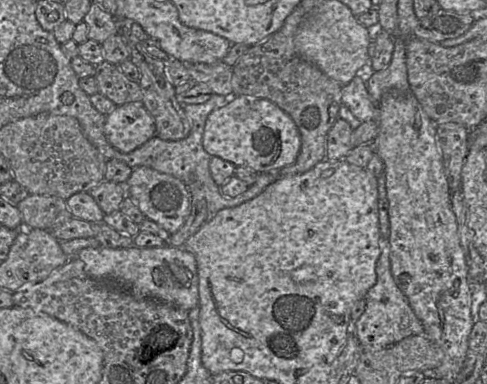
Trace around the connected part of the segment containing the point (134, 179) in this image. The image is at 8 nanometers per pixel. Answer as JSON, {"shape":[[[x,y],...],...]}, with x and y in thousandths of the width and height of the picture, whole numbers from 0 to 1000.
{"shape":[[[279,435],[273,438],[257,484],[261,508],[275,521],[302,570],[320,578],[337,599],[339,617],[361,607],[390,557],[388,495],[372,469],[353,456],[308,435]]]}

